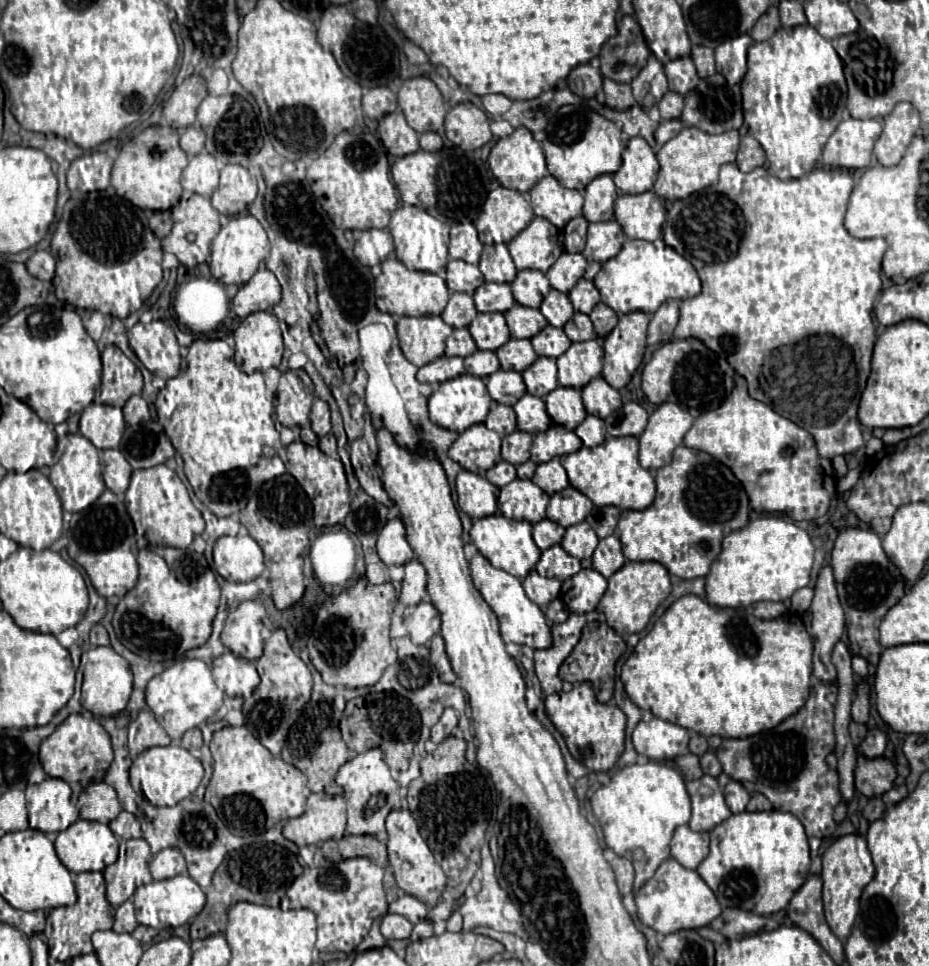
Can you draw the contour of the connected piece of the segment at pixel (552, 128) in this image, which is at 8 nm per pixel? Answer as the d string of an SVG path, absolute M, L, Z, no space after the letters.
M587 104L563 106L549 120L543 150L551 176L555 176L561 186L583 192L593 178L601 174L615 174L619 170L623 152L621 130L611 120L591 110Z

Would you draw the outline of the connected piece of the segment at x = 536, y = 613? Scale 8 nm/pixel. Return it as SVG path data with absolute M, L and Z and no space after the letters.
M477 554L471 560L471 576L473 576L475 588L481 592L485 602L497 614L499 626L501 626L501 636L503 636L505 642L513 642L513 644L519 644L519 646L529 646L529 648L535 648L535 650L549 648L553 638L551 638L551 632L549 632L547 618L545 618L543 610L527 598L519 578L507 574L505 570L493 568L489 564L489 560L485 560L481 554Z

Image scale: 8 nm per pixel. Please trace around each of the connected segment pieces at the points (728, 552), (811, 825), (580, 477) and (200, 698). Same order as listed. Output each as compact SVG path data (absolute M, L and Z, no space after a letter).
M784 514L764 515L723 540L723 550L707 574L707 600L721 608L747 608L761 600L785 600L811 582L813 542Z
M819 684L811 688L807 704L777 728L755 734L745 740L725 738L717 748L723 772L741 782L749 792L763 792L775 810L795 814L805 826L807 836L825 838L835 832L833 808L843 800L839 776L827 766L825 758L835 750L833 710L837 702L835 684Z
M635 436L607 438L595 448L579 448L573 454L561 458L563 468L567 470L569 482L573 488L589 496L595 506L617 506L621 510L645 510L655 498L655 480L653 474L641 468L637 460L639 442Z
M201 646L189 650L185 654L185 660L175 660L165 672L153 676L147 684L147 706L151 708L157 722L161 724L161 728L165 728L173 742L179 742L187 730L197 728L201 722L211 718L223 704L225 694L213 682L211 668L203 660L189 660L201 658L201 650Z

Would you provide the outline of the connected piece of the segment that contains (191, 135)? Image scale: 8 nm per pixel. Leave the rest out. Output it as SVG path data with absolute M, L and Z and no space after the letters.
M193 124L193 128L187 128L181 132L181 138L179 138L179 144L181 148L185 150L185 154L189 158L197 156L203 148L205 148L205 132L199 124Z

